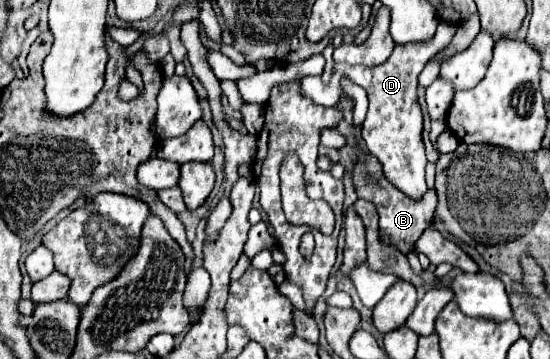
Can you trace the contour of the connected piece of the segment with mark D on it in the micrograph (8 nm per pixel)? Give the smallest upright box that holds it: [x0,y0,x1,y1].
[301,21,456,198]

